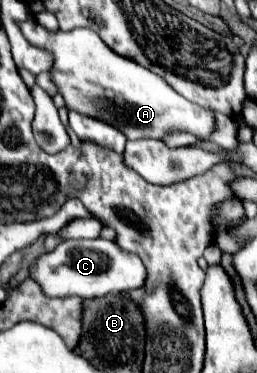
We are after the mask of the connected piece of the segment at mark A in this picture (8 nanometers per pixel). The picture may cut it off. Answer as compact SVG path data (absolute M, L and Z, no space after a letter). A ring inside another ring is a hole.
M33 18L17 22L17 26L29 44L53 56L53 68L49 74L57 92L65 98L67 110L95 116L119 128L127 140L163 140L173 132L189 132L203 142L217 128L217 120L211 110L199 108L199 104L185 100L161 76L155 76L155 72L149 68L143 68L141 64L135 64L135 60L127 60L125 56L119 56L107 48L107 44L103 44L103 40L91 28L51 32Z

